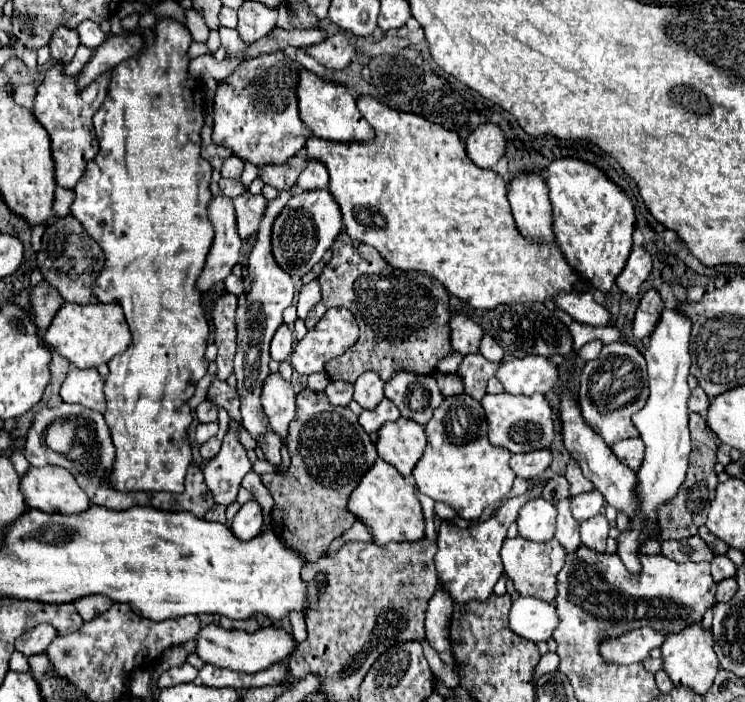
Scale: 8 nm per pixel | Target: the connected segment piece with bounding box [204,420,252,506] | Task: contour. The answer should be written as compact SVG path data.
M228 422L228 432L224 436L220 452L210 458L204 468L204 478L210 492L214 494L216 504L228 506L230 502L234 502L242 478L252 470L252 462L246 456L246 448L238 440L240 428L240 422Z

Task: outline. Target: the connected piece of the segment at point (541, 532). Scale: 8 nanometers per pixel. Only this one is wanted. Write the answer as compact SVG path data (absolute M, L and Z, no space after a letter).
M542 496L526 502L518 514L518 534L526 540L546 542L556 530L556 506Z

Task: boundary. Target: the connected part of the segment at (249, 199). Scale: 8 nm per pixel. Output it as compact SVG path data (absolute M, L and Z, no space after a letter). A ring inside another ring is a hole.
M244 192L238 198L234 198L240 238L248 238L250 234L256 234L258 222L262 218L262 206L266 206L266 198L262 194L254 196L250 192Z

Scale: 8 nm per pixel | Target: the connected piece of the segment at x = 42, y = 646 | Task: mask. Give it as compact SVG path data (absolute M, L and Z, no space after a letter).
M40 624L40 626L28 630L26 634L22 634L22 638L18 638L16 650L22 652L24 656L42 654L56 636L58 636L58 630L56 630L54 626L50 626L50 624Z

